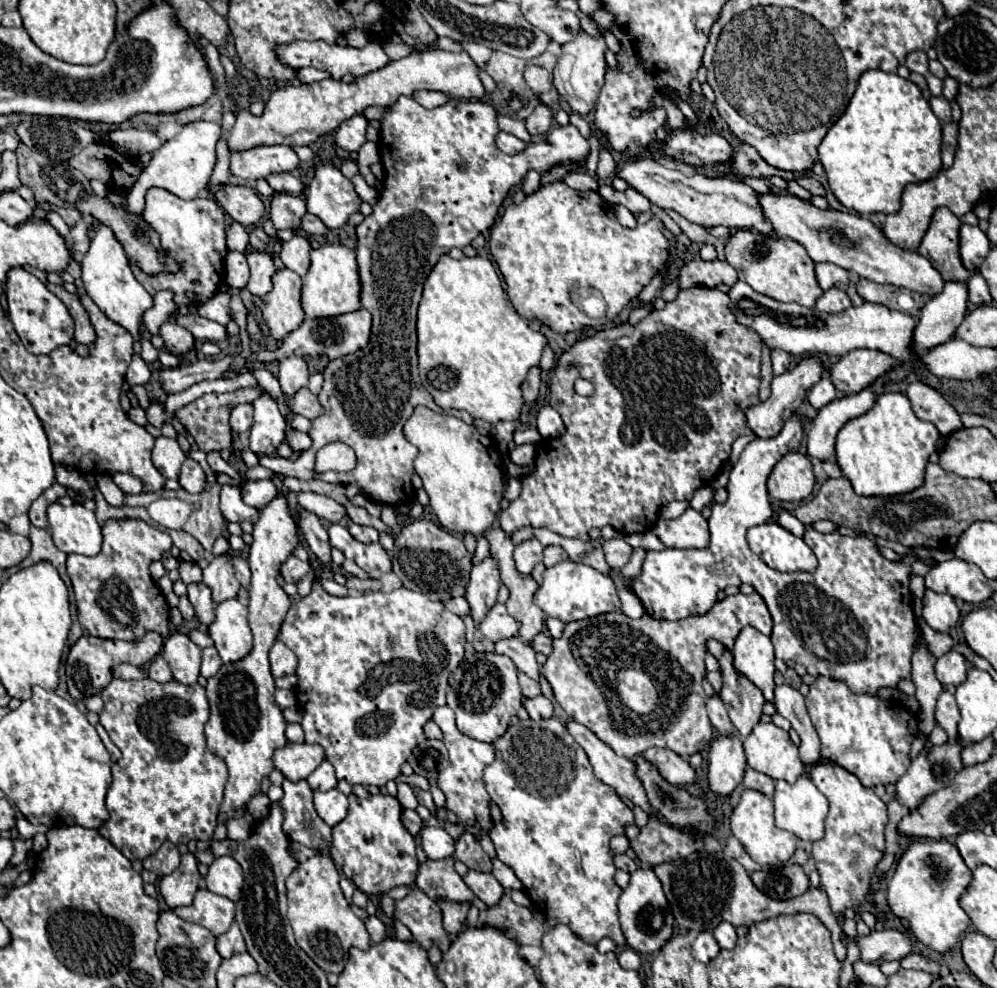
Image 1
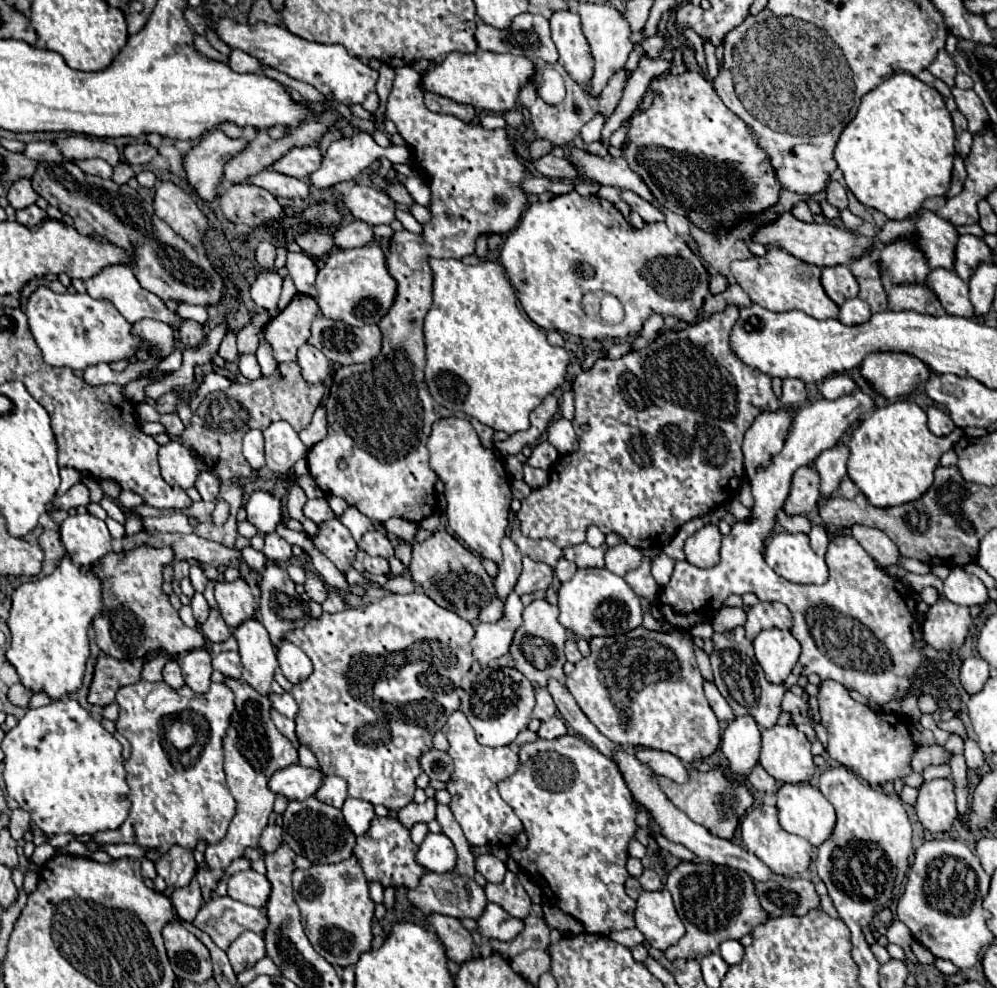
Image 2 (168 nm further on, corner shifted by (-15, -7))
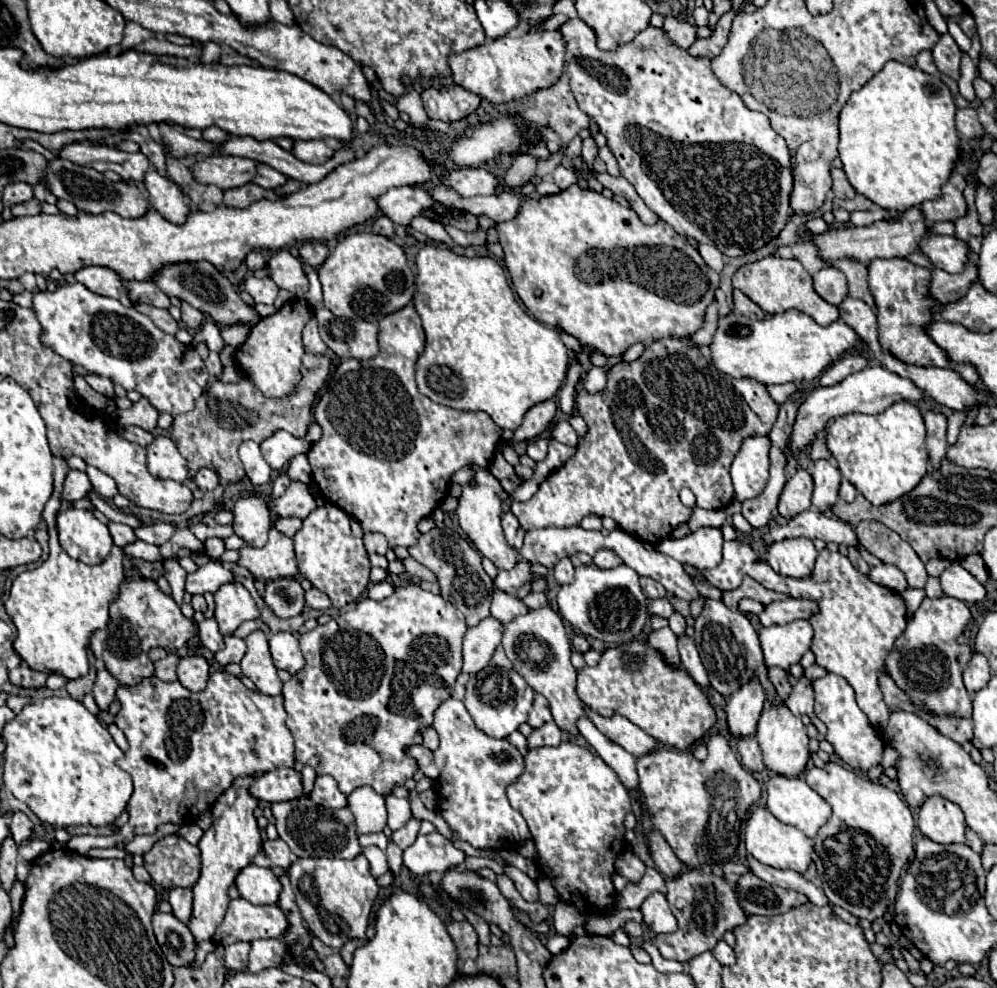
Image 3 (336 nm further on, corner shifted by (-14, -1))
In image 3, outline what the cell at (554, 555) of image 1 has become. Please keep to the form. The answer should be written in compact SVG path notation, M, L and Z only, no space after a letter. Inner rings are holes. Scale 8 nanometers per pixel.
M562 558L556 566L554 566L554 576L560 584L570 584L574 580L574 566L570 562L570 558Z

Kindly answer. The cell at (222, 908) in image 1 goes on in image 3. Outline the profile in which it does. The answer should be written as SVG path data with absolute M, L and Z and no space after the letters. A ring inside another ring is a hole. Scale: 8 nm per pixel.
M236 898L230 900L228 912L214 932L214 942L230 946L240 940L280 938L286 926L286 918L278 906L254 906L244 898Z

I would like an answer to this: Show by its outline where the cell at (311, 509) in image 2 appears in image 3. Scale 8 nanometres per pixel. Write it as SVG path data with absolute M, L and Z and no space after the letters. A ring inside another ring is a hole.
M292 482L288 490L274 500L274 510L278 516L296 516L304 520L314 508L318 508L318 504L308 492L308 486L302 482Z

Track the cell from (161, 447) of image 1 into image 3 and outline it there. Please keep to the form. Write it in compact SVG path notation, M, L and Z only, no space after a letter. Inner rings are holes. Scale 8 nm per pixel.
M156 436L156 440L150 446L146 446L146 456L148 470L152 476L174 482L184 482L188 478L186 458L180 454L172 438Z

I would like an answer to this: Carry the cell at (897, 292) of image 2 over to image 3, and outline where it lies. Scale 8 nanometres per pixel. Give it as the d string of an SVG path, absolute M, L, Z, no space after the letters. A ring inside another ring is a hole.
M972 262L966 264L966 270L962 274L950 274L950 272L942 272L936 268L936 270L932 270L928 296L934 298L940 306L944 306L950 300L962 298L962 292L966 292L966 288L970 286L970 282L976 280L976 276L978 276L978 272Z

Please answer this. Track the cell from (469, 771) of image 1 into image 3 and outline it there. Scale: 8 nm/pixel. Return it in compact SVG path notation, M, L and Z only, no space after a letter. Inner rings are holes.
M454 698L434 712L432 726L440 736L440 746L434 752L434 762L442 770L438 778L438 810L456 838L474 848L516 850L522 840L530 838L530 830L522 814L510 806L506 786L522 774L524 756L506 738L496 740L480 732L464 704Z

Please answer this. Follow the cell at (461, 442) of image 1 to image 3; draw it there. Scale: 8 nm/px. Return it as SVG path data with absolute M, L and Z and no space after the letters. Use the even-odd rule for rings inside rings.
M470 464L470 468L474 472L472 484L466 484L462 488L462 496L458 498L458 508L456 508L460 528L468 534L468 538L474 542L474 546L478 548L478 552L484 558L490 558L498 568L510 570L510 568L514 568L518 558L514 558L514 550L506 544L506 540L502 536L502 526L500 526L502 500L500 500L500 494L504 490L488 468L482 468L478 464Z

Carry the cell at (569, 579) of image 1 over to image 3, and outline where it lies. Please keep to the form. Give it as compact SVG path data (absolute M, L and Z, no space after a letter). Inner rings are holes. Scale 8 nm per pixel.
M596 564L578 566L574 582L564 584L558 592L558 612L572 628L606 644L624 644L634 640L648 618L638 574L626 564L612 570L602 570Z

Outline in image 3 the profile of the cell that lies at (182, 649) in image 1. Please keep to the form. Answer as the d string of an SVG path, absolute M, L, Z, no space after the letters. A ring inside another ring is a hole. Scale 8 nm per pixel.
M186 656L178 664L178 680L192 692L202 692L208 682L208 662L204 656Z

